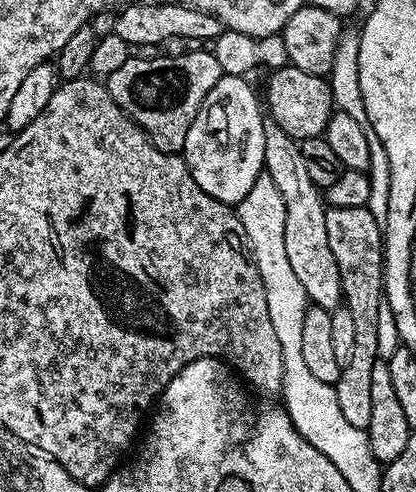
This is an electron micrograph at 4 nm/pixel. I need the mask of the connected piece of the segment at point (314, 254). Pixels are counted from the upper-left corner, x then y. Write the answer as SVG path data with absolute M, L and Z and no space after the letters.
M273 121L263 122L264 127L264 173L272 177L280 198L284 200L284 250L288 252L288 262L296 273L296 281L304 285L307 300L313 306L333 311L343 302L342 282L328 246L328 229L324 225L327 204L323 192L312 181L307 170L307 162L299 147L299 140L292 138L280 125Z

